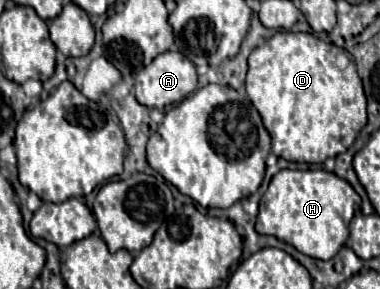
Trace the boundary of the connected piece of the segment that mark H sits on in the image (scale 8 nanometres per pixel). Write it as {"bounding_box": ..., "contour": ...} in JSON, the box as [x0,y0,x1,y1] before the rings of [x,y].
{"bounding_box":[255,169,361,261],"contour":[[[283,169],[271,179],[267,193],[259,201],[255,231],[261,235],[273,235],[293,245],[303,255],[327,261],[337,255],[337,251],[345,245],[349,237],[349,223],[355,214],[355,200],[361,200],[360,196],[347,181],[339,179],[335,173],[329,173],[325,169],[307,169],[307,171]]]}

